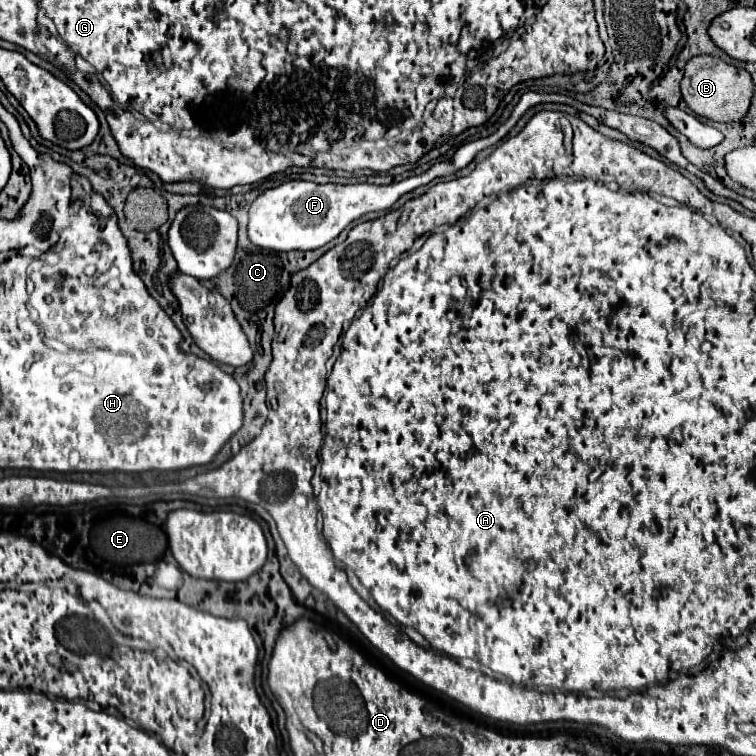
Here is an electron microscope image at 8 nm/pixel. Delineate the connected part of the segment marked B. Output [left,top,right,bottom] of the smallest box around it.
[681,56,753,122]

